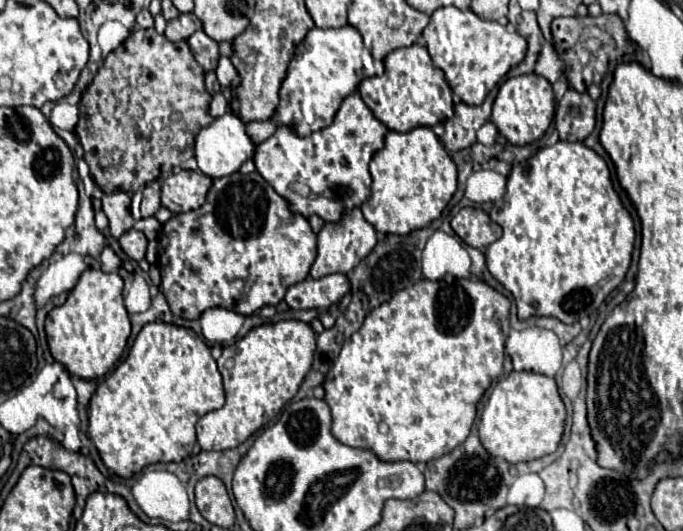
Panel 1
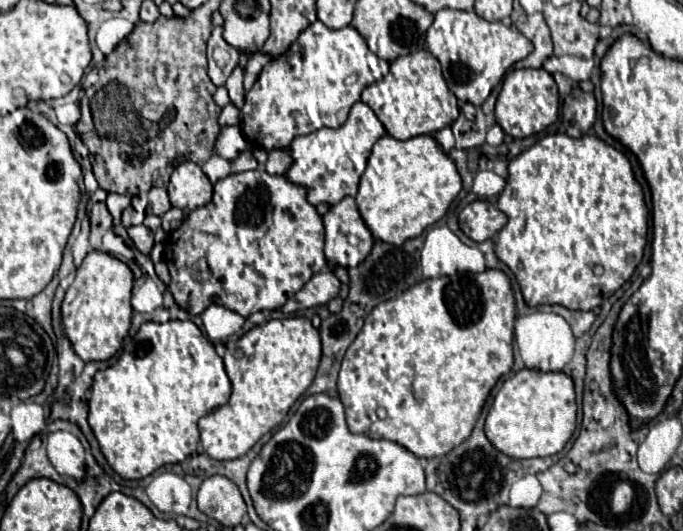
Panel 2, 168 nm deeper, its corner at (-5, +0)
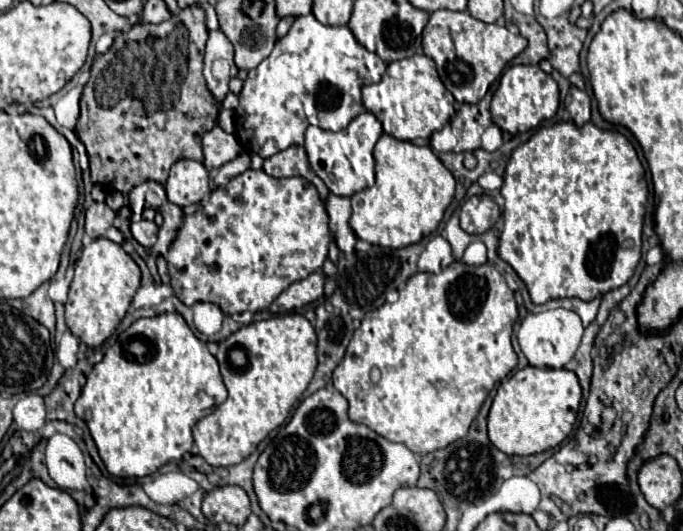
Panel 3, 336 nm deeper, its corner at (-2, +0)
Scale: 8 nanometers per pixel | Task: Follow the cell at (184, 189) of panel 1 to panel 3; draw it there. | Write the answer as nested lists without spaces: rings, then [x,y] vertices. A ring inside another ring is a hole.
[[[181,159],[173,163],[165,191],[169,201],[179,207],[201,203],[211,193],[207,169],[203,167],[203,163],[193,159]]]

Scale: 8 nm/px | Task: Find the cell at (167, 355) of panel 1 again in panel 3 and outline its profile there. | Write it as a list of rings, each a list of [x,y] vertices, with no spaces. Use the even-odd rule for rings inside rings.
[[[163,313],[163,315],[153,317],[153,319],[137,319],[129,329],[125,329],[117,337],[115,345],[105,353],[103,361],[97,363],[91,369],[91,373],[87,375],[87,383],[85,383],[83,391],[81,391],[81,397],[75,403],[75,413],[77,413],[77,417],[81,417],[87,423],[87,427],[91,431],[91,437],[93,437],[97,449],[99,449],[99,455],[101,455],[101,459],[105,463],[105,469],[111,475],[115,475],[115,477],[145,477],[145,475],[155,473],[161,465],[165,465],[169,461],[181,461],[181,457],[193,447],[193,433],[191,433],[193,425],[201,417],[205,417],[209,411],[213,411],[217,405],[221,405],[225,401],[225,397],[227,397],[227,389],[223,385],[217,359],[209,353],[207,343],[203,343],[203,341],[199,341],[195,337],[195,333],[189,329],[189,325],[185,323],[185,319],[179,313]]]

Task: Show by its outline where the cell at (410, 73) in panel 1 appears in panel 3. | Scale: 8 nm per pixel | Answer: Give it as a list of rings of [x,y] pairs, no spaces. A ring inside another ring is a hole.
[[[413,55],[389,63],[379,83],[362,88],[361,100],[365,109],[381,121],[383,131],[401,141],[429,139],[435,131],[447,125],[456,113],[453,95],[443,87],[433,59],[425,55]]]

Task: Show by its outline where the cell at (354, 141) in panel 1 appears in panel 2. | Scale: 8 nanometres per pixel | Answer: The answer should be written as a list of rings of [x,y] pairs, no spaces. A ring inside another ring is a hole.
[[[360,101],[352,107],[346,123],[342,127],[338,127],[338,129],[322,127],[322,129],[316,129],[314,133],[296,137],[292,141],[290,153],[294,157],[294,163],[286,171],[286,179],[292,183],[310,187],[308,201],[312,205],[318,205],[318,203],[336,205],[338,201],[342,201],[348,195],[354,197],[358,193],[360,177],[368,165],[370,151],[382,135],[386,135],[384,125],[374,115],[374,111],[366,103]]]

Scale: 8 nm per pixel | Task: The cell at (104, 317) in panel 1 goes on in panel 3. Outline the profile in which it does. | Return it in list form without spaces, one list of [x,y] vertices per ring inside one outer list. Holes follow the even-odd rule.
[[[95,239],[87,243],[75,265],[69,301],[65,303],[65,323],[69,331],[89,349],[103,345],[125,317],[139,281],[141,271],[137,263],[123,251],[121,245],[109,239]]]

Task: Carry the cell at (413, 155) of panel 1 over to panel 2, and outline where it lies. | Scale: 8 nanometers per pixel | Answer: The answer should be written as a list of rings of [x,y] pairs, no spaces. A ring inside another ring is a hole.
[[[384,135],[374,145],[368,167],[360,179],[356,207],[374,239],[402,245],[404,241],[422,235],[426,227],[440,221],[460,189],[462,179],[456,165],[438,147],[434,137],[418,135],[398,141],[392,135]]]

